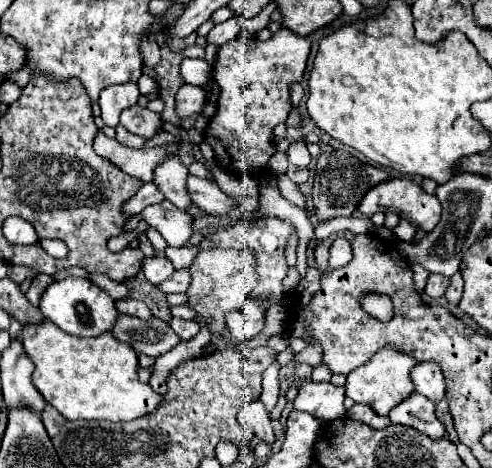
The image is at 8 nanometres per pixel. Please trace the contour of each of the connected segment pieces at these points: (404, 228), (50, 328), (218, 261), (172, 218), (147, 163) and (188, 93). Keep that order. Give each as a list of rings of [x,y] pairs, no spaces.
[[[401,220],[399,226],[395,228],[395,234],[397,234],[397,238],[403,240],[403,242],[413,242],[417,230],[415,230],[415,226],[411,226],[407,220]]]
[[[43,320],[39,324],[25,324],[21,332],[21,342],[25,346],[25,352],[35,364],[33,372],[33,384],[41,392],[41,396],[59,410],[59,414],[65,420],[109,420],[109,422],[127,422],[135,420],[139,416],[147,416],[163,404],[163,396],[157,394],[149,384],[141,384],[137,378],[137,354],[129,344],[123,344],[113,338],[111,332],[101,334],[97,338],[75,338],[71,334],[65,334],[55,324]]]
[[[205,250],[197,256],[197,260],[191,264],[191,284],[185,292],[187,306],[197,312],[195,322],[209,324],[211,334],[221,334],[225,328],[225,314],[235,308],[243,308],[247,296],[257,284],[257,270],[255,266],[255,254],[243,252],[243,250]]]
[[[163,200],[159,204],[151,204],[141,212],[143,220],[161,232],[161,236],[167,240],[169,246],[185,246],[191,238],[191,222],[193,218],[175,208],[169,200]]]
[[[101,130],[95,136],[95,152],[103,158],[107,158],[109,162],[113,162],[115,166],[119,166],[125,174],[135,176],[143,182],[151,182],[153,178],[153,170],[157,164],[161,164],[169,154],[175,154],[179,150],[179,146],[161,146],[161,148],[151,148],[151,150],[133,150],[127,148],[123,144],[119,144],[117,140],[107,138]]]
[[[183,84],[175,96],[175,112],[179,118],[189,118],[193,114],[199,114],[205,102],[205,92],[199,86]]]

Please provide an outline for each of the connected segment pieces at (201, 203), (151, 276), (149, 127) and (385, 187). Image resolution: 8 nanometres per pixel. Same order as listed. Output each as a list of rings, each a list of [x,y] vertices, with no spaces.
[[[189,174],[189,178],[187,178],[187,190],[189,190],[191,202],[213,216],[227,214],[231,210],[231,206],[235,204],[235,200],[231,196],[223,194],[215,182],[209,182],[209,180],[193,176],[193,174]]]
[[[165,256],[145,258],[143,264],[141,264],[141,270],[143,270],[145,278],[147,278],[151,284],[161,284],[163,280],[167,280],[167,278],[175,272],[173,264],[171,264]]]
[[[139,104],[123,110],[121,126],[125,126],[131,134],[151,138],[159,128],[159,114],[151,112],[149,108],[141,108]]]
[[[389,178],[383,184],[377,184],[375,188],[371,188],[371,192],[367,192],[367,196],[363,196],[357,210],[367,218],[371,218],[375,212],[383,212],[383,214],[397,212],[399,216],[405,216],[409,222],[413,222],[423,232],[431,232],[441,218],[441,204],[437,196],[423,192],[423,188],[409,178]]]

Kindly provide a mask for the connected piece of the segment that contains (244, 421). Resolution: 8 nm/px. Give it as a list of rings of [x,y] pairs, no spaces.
[[[255,400],[241,408],[239,424],[241,424],[241,428],[251,430],[259,440],[273,444],[275,436],[273,436],[273,428],[271,428],[271,418],[269,418],[269,412],[261,400]]]

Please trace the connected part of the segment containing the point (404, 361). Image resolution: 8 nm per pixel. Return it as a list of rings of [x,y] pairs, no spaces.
[[[391,346],[387,348],[381,348],[371,362],[355,368],[349,376],[347,376],[347,382],[345,382],[345,394],[349,398],[345,398],[345,408],[349,410],[355,402],[363,402],[363,404],[369,404],[377,414],[381,416],[387,416],[391,408],[395,408],[397,404],[401,404],[413,390],[413,380],[411,380],[411,368],[417,364],[415,358],[407,356],[405,352],[399,352]]]

